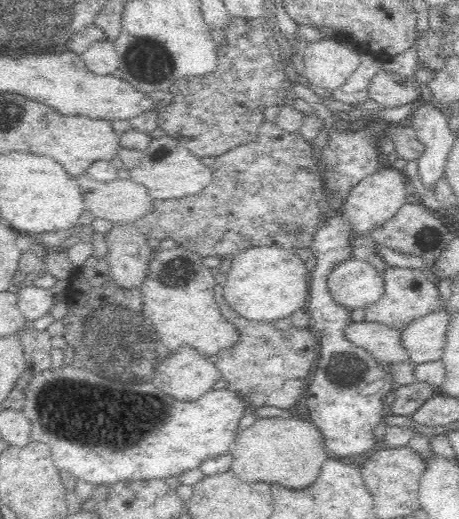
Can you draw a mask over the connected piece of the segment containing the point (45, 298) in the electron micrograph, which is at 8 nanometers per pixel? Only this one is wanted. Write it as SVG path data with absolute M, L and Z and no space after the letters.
M31 283L21 284L17 294L18 307L24 319L33 322L37 318L49 313L49 306L53 301L53 293L44 288L39 288Z

